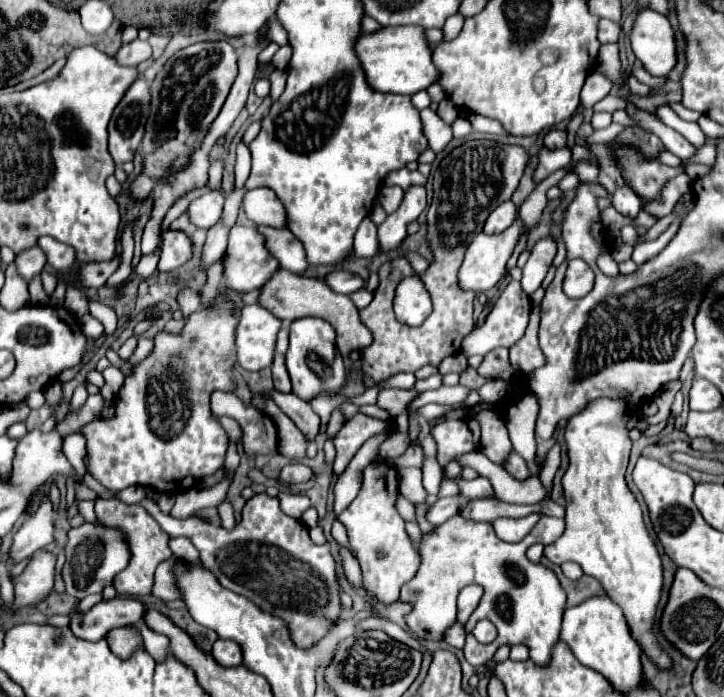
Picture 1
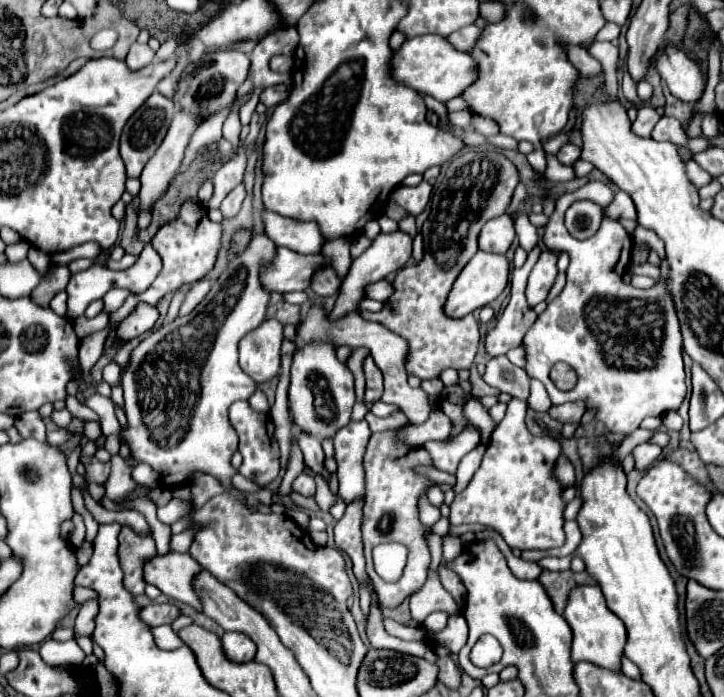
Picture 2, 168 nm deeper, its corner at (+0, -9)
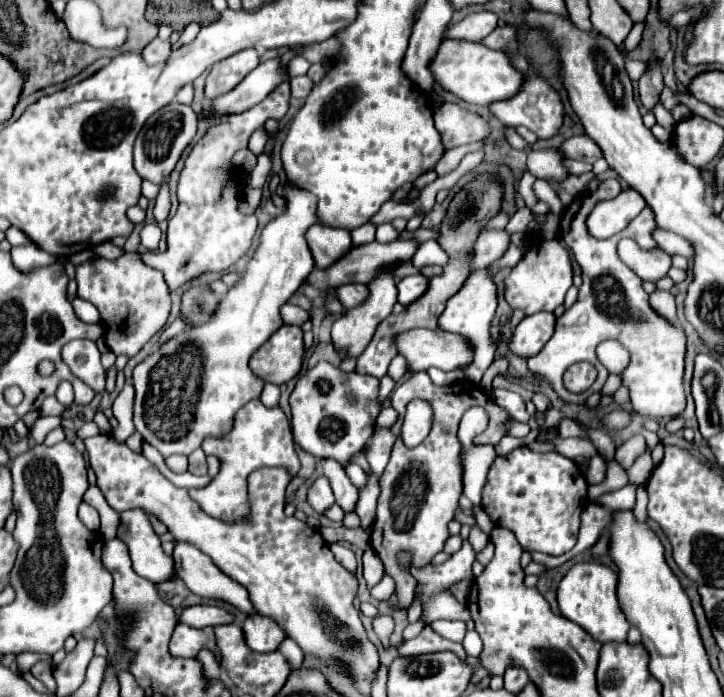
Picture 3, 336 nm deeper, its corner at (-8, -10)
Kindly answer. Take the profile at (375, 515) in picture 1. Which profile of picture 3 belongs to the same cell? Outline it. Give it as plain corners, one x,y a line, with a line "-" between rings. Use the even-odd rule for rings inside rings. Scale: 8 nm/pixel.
425,371
413,373
407,381
399,383
391,395
391,405
399,413
399,421
391,427
393,433
401,433
403,417
407,403
411,399
427,399
433,405
435,421
431,433
425,437
423,443
409,449
401,439
395,441
389,465
381,475
381,495
377,501
377,517
371,529
371,547
379,555
385,565
385,571
397,583
397,597
401,607
409,607
413,601
415,579
413,575
395,563
395,553
409,551
411,553
411,567
425,567
429,561
443,551
443,545
449,537
449,521
453,521
455,511
459,509
459,497
463,493
463,465
461,465
461,449
463,445
457,439
457,427
463,413
473,405
483,405
489,411
489,427
485,433
475,437
477,445
497,445
507,435
507,421
513,417
507,409
499,407
483,389
469,379
455,381
453,385
435,385

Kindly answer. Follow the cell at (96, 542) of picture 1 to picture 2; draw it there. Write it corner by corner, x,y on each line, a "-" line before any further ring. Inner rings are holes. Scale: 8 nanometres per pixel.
97,598
85,600
85,602
79,606
79,614
77,614
77,620
75,620
75,634
91,636
97,610
99,610
99,600
97,600

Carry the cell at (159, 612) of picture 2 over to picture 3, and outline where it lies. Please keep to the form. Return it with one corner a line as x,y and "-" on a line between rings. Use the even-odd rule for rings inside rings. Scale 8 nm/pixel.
195,605
195,607
187,607
179,621
187,623
191,627
215,627
215,625
225,625
225,623
233,623
233,615
223,609
223,607
213,607
213,605

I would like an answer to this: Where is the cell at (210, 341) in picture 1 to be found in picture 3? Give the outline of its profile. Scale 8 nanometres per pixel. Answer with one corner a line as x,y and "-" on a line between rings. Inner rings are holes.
285,183
285,197
287,197
287,211
265,225
255,257
249,261
241,281
233,289
229,289
227,295
221,299
215,315
205,325
183,331
169,343
161,345
153,355
149,355
133,371
135,429
163,457
169,457
173,453
181,453
181,455
193,453
195,449
201,447
207,435
223,437
225,431
231,431
237,409
253,399
259,399
263,391
263,381
255,377
247,365
249,357
253,355
257,347
261,347
271,337
273,331
277,331
277,327
281,327
279,307
299,289
299,285
315,269
315,261
309,251
305,231
313,223
319,223
317,199
311,197
309,191
299,191
299,187
293,183

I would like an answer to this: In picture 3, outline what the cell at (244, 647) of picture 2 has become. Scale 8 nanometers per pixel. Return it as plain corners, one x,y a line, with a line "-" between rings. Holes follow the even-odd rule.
253,613
245,619
243,631
245,631
247,645
257,653
275,651
279,643
287,639
285,631
281,631
281,627
273,619
269,619
267,615
259,615
259,613

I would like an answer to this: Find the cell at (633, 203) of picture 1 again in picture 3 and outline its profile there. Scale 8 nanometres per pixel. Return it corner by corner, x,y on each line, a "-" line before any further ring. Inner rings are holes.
635,189
621,191
615,199
601,201
587,219
587,229
593,237
605,239
623,231
645,207
645,199

